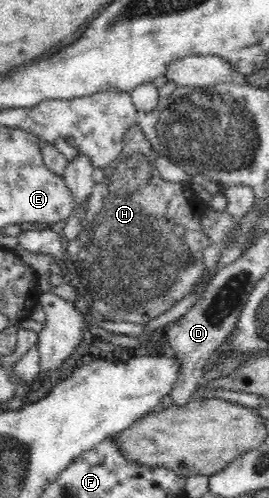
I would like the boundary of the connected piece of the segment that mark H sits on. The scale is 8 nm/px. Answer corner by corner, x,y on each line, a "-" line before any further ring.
138,124
126,132
123,142
120,155
103,170
102,181
95,183
86,201
82,232
67,242
63,280
84,298
90,312
82,313
83,319
90,315
95,322
102,319
145,325
193,291
205,268
202,252
210,240
201,221
205,205
196,201
188,184
168,182
161,177
154,165
157,153

